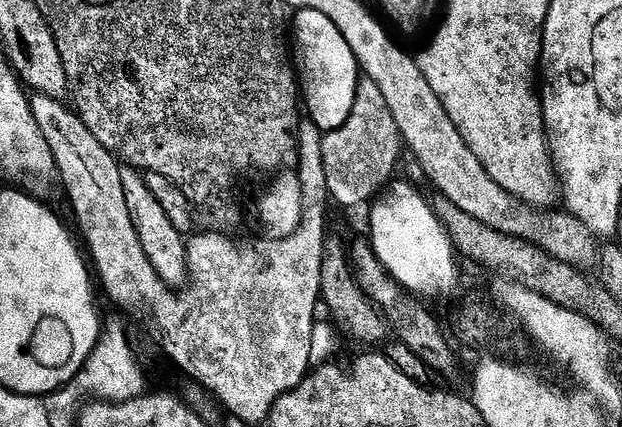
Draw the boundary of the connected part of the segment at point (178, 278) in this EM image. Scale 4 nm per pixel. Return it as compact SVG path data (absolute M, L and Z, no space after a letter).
M130 167L122 168L121 182L123 183L123 199L127 199L127 215L131 215L133 224L132 236L136 244L143 247L143 255L149 261L152 276L162 286L173 291L186 288L190 284L189 251L186 238L171 225L171 220L167 219L167 214L163 211L161 204L148 190L145 178L140 172Z

